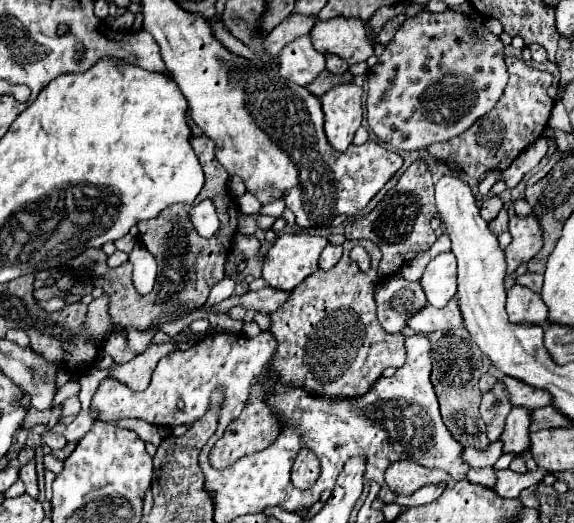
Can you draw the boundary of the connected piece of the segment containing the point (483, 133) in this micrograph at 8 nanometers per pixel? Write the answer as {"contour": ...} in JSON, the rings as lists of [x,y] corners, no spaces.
{"contour":[[[506,57],[506,65],[508,65],[510,79],[496,107],[488,111],[484,117],[480,117],[462,135],[444,143],[432,143],[428,147],[432,155],[444,159],[446,163],[452,161],[458,163],[474,179],[478,179],[480,175],[492,169],[506,169],[528,145],[532,145],[544,133],[554,107],[552,97],[548,97],[546,93],[548,87],[552,85],[550,73],[532,69],[516,57]]]}

